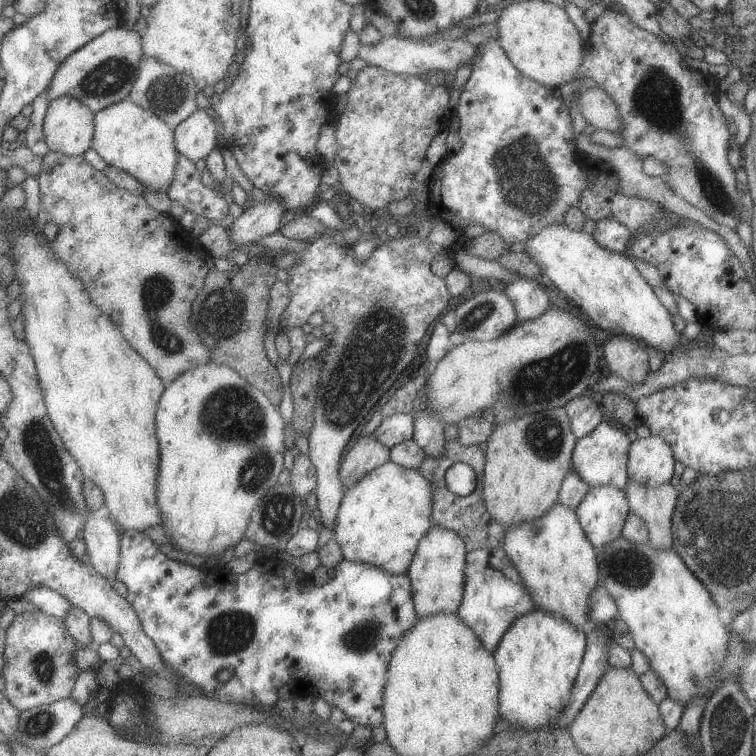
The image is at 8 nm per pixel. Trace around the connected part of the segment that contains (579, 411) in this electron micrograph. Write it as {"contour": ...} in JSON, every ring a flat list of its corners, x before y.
{"contour":[[580,395,570,400,564,407,577,439,590,434,604,418,600,405,596,404,592,397]]}

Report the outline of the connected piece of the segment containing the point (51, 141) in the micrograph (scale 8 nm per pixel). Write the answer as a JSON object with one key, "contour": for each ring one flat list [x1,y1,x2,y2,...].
{"contour":[[62,96,50,101,43,133,50,151,66,156,83,155,91,147,95,131,95,113,78,98]]}

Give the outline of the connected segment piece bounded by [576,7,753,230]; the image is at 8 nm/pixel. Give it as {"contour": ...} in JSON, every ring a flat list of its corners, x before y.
{"contour":[[612,7,591,23,589,37,584,60,576,76,592,78,617,103,624,126,620,133,624,138,623,146,643,160,654,156,666,164,668,173,664,176,664,182,676,195,699,208,708,218,732,230,738,230,740,220,752,224,753,210,744,207,740,175,736,175,728,162,732,134,725,114,718,108,720,80,711,75,706,76,702,71,684,68,682,56,669,39,642,30,628,16]]}

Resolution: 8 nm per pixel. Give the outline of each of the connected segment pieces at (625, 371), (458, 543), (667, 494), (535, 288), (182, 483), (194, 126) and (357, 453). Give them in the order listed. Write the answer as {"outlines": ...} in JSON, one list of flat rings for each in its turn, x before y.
{"outlines":[[[613,335,602,350,609,372,626,382,642,384,650,374,648,360,651,351,643,342,629,336]],[[433,524,430,530,420,538,414,560,407,572,407,576,411,580,418,620,428,618,433,614,440,614,440,612,457,614,464,598,466,554,468,551,464,540,456,532,452,532,444,526]],[[629,482,626,490,630,512,640,516,649,530,649,543,664,550,672,548,672,520,678,504,679,490,672,483,646,486]],[[522,277,507,285,504,292,515,306,518,323,536,320,549,309,548,292,538,284,537,279]],[[210,361,208,364,198,366,198,368,187,370,184,374,178,376,176,380,167,384,158,403,156,428,158,428,158,438,160,438,160,484,158,484,160,488,156,492,158,494,156,502,160,512,162,512,164,532,168,534,172,546,182,550,182,552,202,556,202,558,221,557,228,548,236,547,237,544,245,539,246,529,251,522,254,508,266,496,266,492,278,483,278,476,284,470,284,453,287,449,284,445,284,418,282,418,279,407,272,404,272,401,262,390,244,380,230,366]],[[198,109,173,128,176,150,192,162,208,158,210,152,218,148,217,130,215,119,205,109]],[[373,434,360,437,355,446,348,449,339,470,342,490,356,484,368,472,390,461,390,449,378,442]]]}

